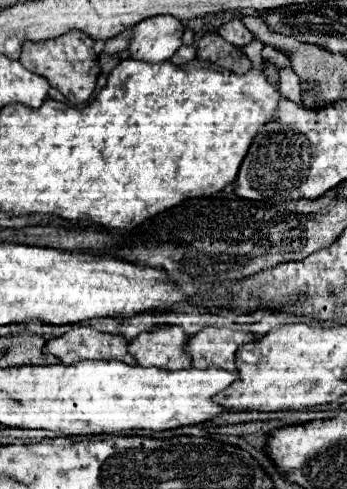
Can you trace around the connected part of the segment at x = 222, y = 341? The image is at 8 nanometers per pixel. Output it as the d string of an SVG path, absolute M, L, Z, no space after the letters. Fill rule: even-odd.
M205 327L203 331L191 335L185 343L185 351L191 357L191 367L209 369L219 367L225 371L235 371L235 349L253 335L243 331Z

